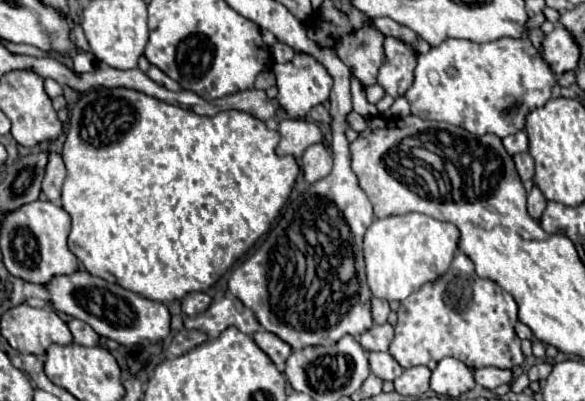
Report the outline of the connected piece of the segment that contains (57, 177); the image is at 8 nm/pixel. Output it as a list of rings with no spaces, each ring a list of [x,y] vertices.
[[[49,152],[49,162],[43,178],[43,194],[47,196],[47,200],[59,202],[63,180],[65,180],[65,164],[57,152]]]

